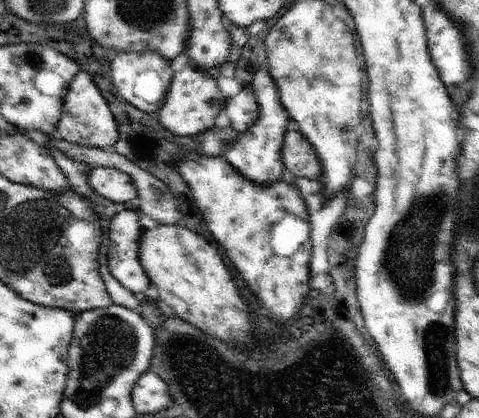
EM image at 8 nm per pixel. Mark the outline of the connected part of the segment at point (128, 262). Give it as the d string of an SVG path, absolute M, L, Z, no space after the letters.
M123 209L112 218L108 230L107 257L110 273L133 293L143 293L151 284L138 253L138 241L145 230L138 221L139 212Z

